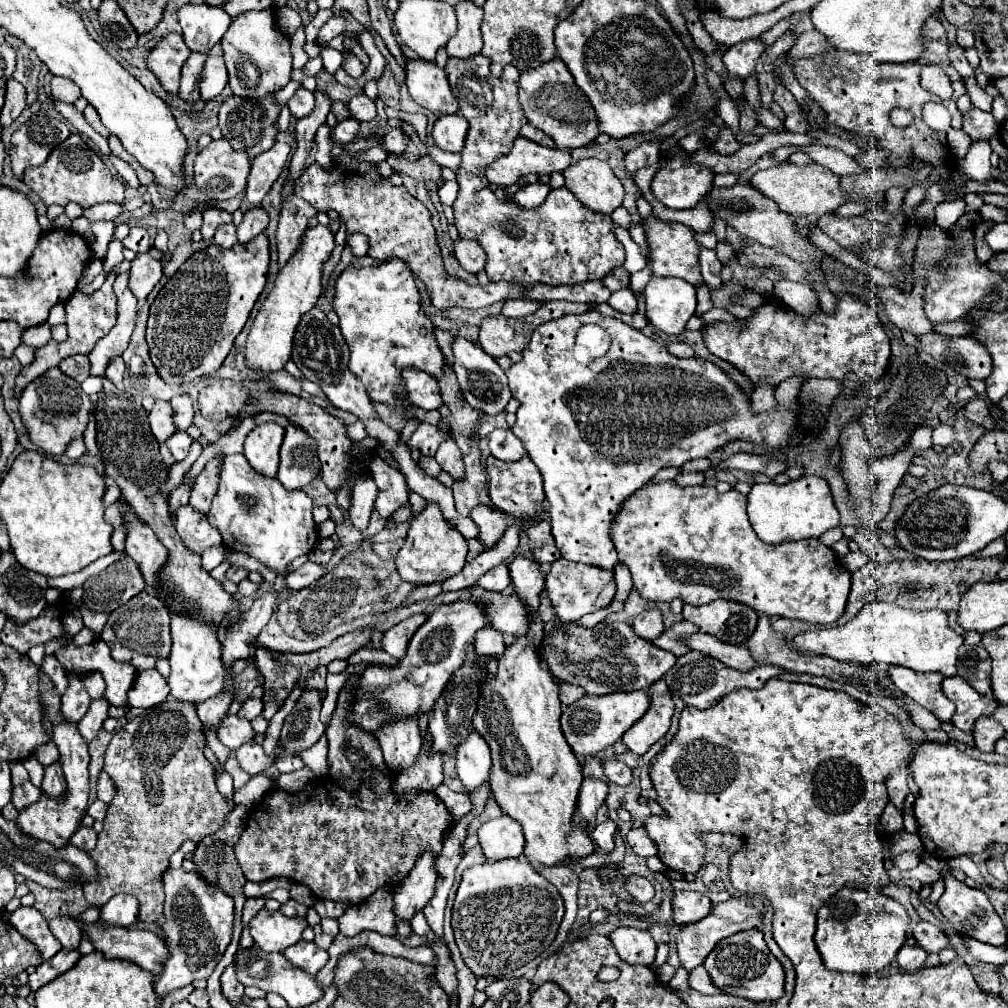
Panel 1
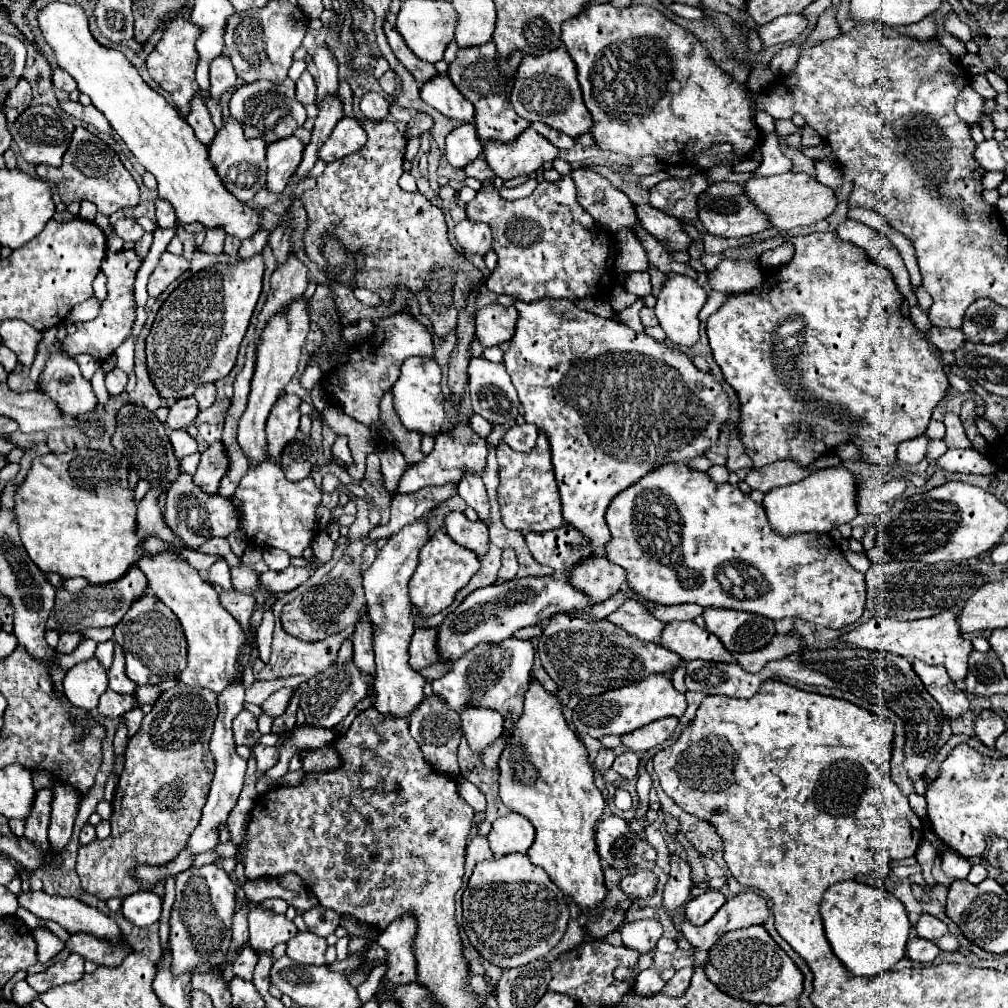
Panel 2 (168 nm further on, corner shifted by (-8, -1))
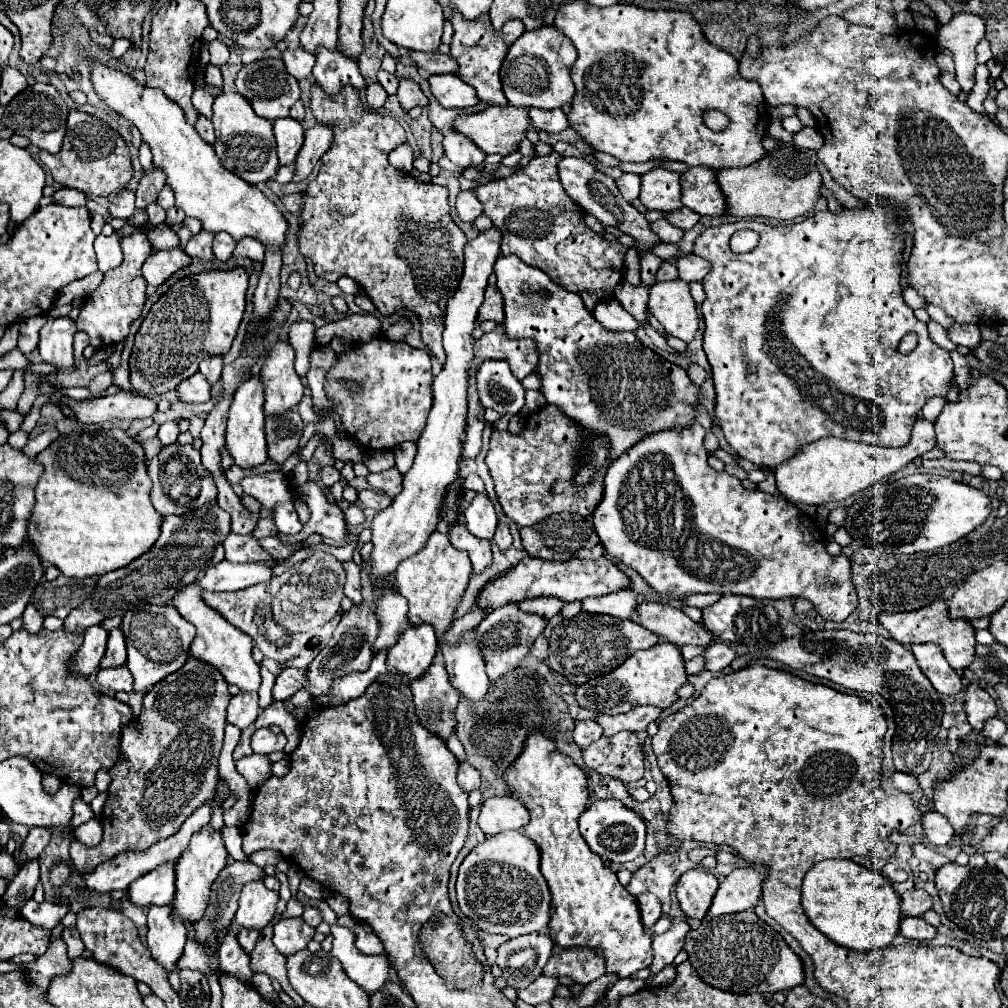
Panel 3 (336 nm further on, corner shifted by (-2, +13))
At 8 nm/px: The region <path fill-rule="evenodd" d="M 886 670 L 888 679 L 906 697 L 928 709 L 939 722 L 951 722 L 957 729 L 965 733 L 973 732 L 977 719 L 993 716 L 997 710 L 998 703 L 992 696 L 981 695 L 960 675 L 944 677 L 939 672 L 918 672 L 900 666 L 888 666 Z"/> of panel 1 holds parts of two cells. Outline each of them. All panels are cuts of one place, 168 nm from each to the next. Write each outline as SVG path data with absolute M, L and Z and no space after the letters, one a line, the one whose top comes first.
M888 666L886 670L896 689L928 709L939 722L951 722L956 707L943 693L945 677L942 673L918 672L900 666Z
M960 675L945 677L942 682L944 695L955 705L952 725L965 733L972 733L975 721L993 716L998 703L992 696L981 695Z

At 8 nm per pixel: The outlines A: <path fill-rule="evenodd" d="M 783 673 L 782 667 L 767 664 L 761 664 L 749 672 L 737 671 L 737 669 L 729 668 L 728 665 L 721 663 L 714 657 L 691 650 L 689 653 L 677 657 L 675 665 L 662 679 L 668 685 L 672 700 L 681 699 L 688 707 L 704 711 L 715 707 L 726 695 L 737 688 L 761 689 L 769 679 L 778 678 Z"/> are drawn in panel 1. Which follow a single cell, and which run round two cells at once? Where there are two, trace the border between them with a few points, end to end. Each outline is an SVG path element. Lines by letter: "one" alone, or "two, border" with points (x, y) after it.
A: one

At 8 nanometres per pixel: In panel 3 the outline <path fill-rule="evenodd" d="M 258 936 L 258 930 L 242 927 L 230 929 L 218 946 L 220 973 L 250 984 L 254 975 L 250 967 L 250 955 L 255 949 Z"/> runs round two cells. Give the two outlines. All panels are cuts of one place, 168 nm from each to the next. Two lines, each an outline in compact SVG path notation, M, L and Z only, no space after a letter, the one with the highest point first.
M235 927L230 929L218 946L220 973L229 974L244 984L250 984L254 975L250 967L250 955L238 945L236 931Z
M237 928L236 940L238 945L246 954L251 955L251 951L255 949L259 936L258 930L252 930L250 928Z

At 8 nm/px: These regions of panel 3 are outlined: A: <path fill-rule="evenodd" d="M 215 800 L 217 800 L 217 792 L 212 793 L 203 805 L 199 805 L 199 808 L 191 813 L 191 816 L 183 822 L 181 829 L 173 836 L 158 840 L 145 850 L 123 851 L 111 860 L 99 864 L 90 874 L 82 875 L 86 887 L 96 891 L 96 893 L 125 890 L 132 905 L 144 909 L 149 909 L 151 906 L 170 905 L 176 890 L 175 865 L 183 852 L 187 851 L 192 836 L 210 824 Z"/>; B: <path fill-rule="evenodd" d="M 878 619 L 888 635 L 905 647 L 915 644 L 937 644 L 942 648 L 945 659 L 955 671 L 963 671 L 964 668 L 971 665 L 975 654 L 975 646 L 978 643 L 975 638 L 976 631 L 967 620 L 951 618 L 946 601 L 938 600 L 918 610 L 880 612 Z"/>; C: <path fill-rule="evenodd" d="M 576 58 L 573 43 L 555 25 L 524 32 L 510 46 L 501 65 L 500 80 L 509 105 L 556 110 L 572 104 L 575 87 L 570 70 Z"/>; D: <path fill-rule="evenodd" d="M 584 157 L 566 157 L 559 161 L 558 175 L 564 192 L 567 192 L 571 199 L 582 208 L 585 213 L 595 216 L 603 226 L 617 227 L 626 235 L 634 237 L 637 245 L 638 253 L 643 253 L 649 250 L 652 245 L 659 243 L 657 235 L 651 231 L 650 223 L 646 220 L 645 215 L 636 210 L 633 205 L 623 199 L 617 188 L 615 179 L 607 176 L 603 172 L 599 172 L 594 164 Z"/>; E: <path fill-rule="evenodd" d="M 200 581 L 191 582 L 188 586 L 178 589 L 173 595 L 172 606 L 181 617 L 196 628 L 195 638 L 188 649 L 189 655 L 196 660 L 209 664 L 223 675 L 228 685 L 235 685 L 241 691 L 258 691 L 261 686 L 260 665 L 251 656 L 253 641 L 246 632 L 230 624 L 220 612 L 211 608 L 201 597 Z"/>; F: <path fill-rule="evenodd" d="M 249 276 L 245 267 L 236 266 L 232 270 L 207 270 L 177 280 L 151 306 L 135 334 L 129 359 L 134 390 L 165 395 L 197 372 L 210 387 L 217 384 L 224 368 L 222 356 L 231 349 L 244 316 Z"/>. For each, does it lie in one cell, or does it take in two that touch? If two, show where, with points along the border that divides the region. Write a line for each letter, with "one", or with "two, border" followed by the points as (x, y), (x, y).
A: two, border (174, 865), (169, 862), (163, 863), (153, 870), (140, 875), (128, 886), (126, 891)
B: one
C: one
D: one
E: one
F: two, border (221, 357), (216, 355), (204, 358), (198, 364), (198, 371)

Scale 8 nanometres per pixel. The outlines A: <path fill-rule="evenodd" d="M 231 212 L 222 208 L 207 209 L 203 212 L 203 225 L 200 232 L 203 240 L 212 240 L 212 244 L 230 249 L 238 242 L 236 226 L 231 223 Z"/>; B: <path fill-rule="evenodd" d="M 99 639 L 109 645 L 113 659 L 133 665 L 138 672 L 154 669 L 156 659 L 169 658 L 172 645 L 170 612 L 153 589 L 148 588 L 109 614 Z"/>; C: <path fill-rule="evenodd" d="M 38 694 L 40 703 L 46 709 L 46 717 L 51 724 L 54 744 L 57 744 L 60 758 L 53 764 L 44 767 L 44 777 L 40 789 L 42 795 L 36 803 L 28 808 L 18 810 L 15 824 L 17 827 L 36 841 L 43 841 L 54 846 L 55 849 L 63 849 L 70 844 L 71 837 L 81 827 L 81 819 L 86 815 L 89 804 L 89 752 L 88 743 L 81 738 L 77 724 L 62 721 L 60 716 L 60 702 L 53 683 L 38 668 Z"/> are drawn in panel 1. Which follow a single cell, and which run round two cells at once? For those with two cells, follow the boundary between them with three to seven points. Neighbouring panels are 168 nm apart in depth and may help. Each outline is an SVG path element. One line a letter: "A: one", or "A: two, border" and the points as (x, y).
A: two, border (230, 222), (222, 223), (213, 233), (212, 239)
B: one
C: two, border (61, 757), (65, 791), (59, 797), (51, 796), (44, 791), (42, 792)

